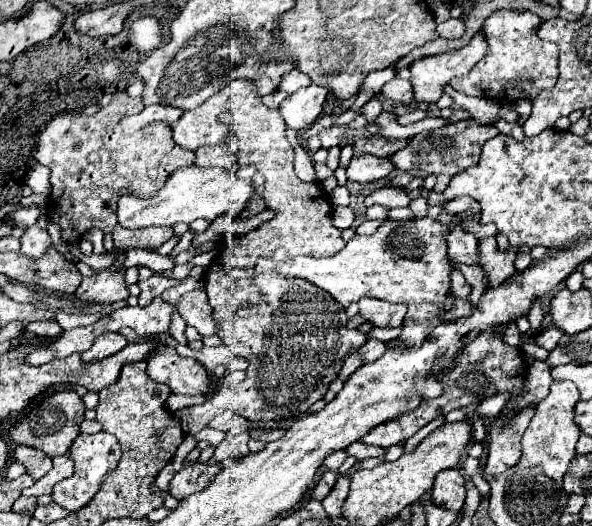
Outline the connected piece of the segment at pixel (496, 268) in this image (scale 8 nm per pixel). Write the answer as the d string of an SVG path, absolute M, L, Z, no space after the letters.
M485 237L479 241L479 265L489 279L489 287L501 285L501 281L509 279L515 273L513 263L517 253L519 249L513 245L509 245L507 251L499 251L495 237Z

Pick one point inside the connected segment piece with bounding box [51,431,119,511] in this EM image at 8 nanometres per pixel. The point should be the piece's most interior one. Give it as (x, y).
(95, 455)

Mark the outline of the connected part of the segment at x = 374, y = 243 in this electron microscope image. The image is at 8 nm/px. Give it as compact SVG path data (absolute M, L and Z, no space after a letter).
M435 219L417 221L385 221L373 235L355 235L337 255L315 259L299 255L287 263L273 263L265 257L257 259L255 273L277 271L289 277L303 277L331 293L343 307L361 297L375 297L389 303L423 303L443 305L451 291L451 271L447 259L447 227Z

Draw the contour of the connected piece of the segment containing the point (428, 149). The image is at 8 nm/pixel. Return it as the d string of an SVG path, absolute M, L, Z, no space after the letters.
M465 119L465 121L449 123L441 129L431 129L431 131L423 131L419 135L415 135L413 139L409 139L407 147L403 147L395 155L391 155L391 161L397 169L401 169L405 173L419 173L419 177L435 175L437 185L433 187L433 191L443 193L453 175L479 163L481 147L485 145L485 141L493 139L495 135L499 135L499 129L495 125L479 125L473 119Z

